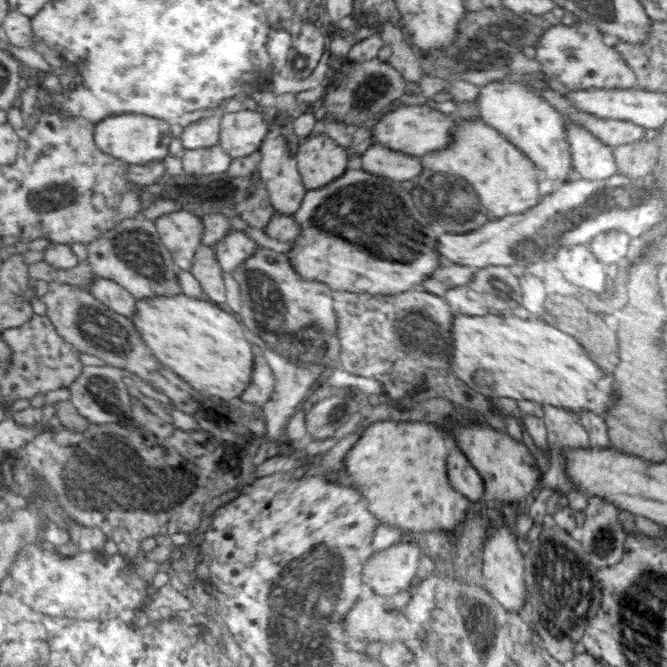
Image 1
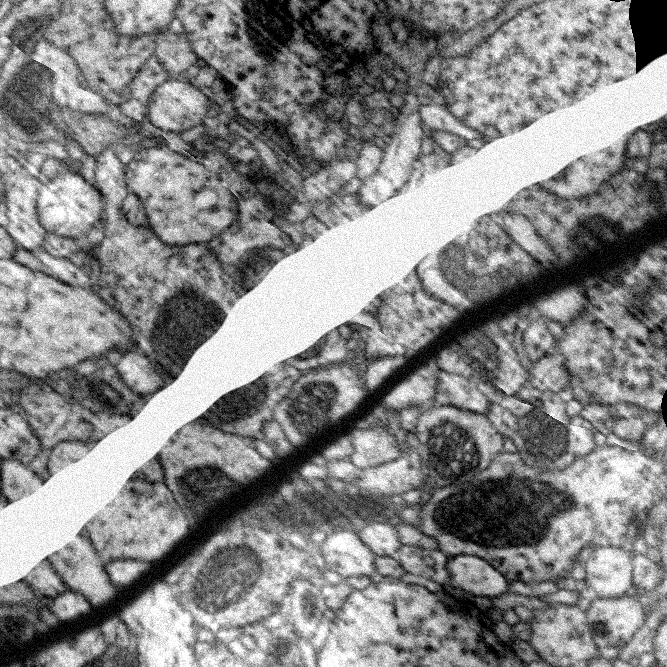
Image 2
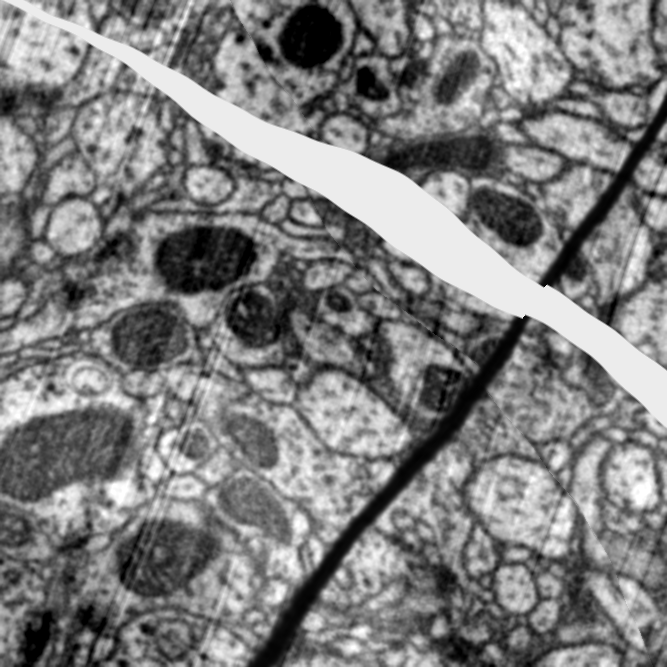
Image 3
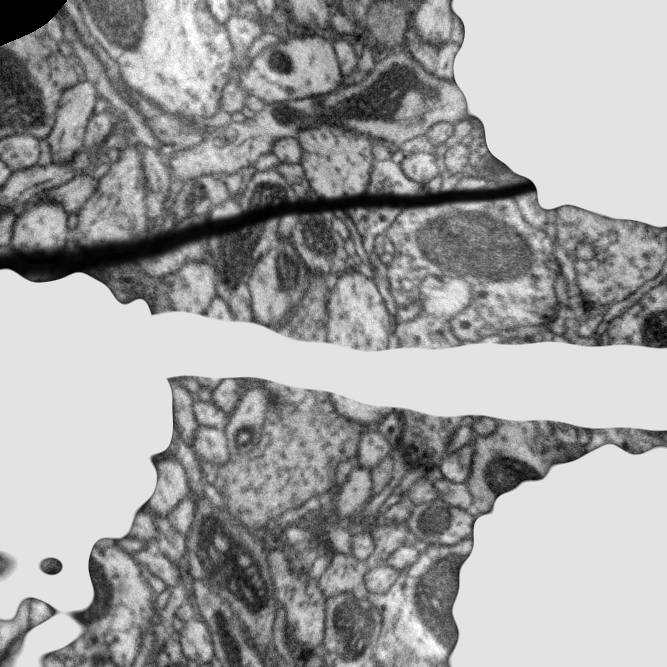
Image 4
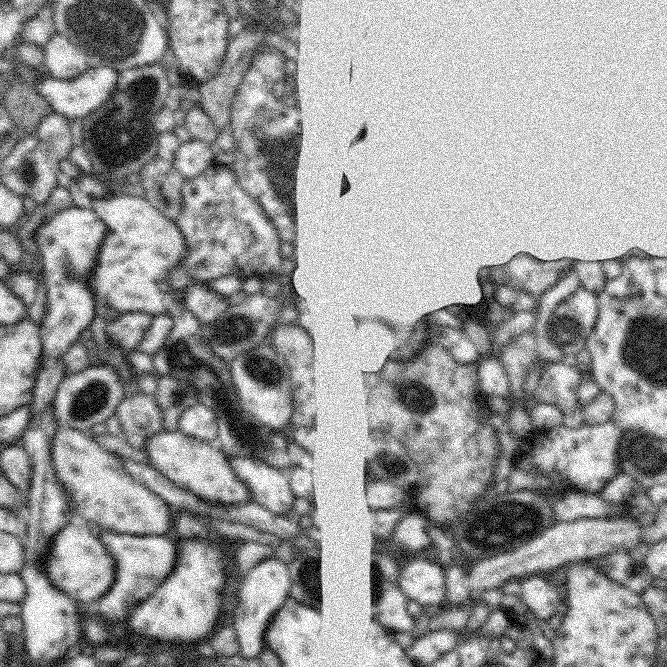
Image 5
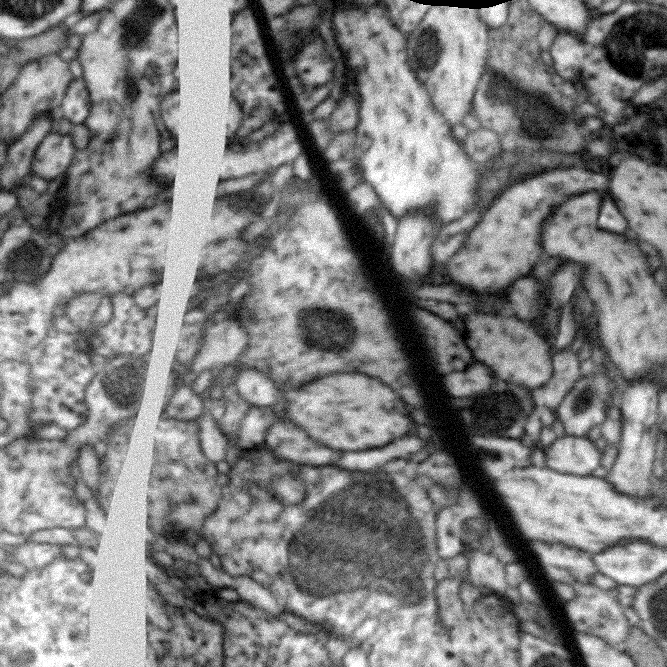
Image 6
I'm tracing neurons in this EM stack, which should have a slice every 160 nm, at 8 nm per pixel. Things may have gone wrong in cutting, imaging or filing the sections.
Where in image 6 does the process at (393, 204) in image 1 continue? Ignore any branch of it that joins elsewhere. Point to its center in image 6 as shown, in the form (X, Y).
(505, 344)

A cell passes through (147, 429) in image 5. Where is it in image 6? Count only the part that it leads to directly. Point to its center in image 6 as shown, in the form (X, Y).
(566, 374)

